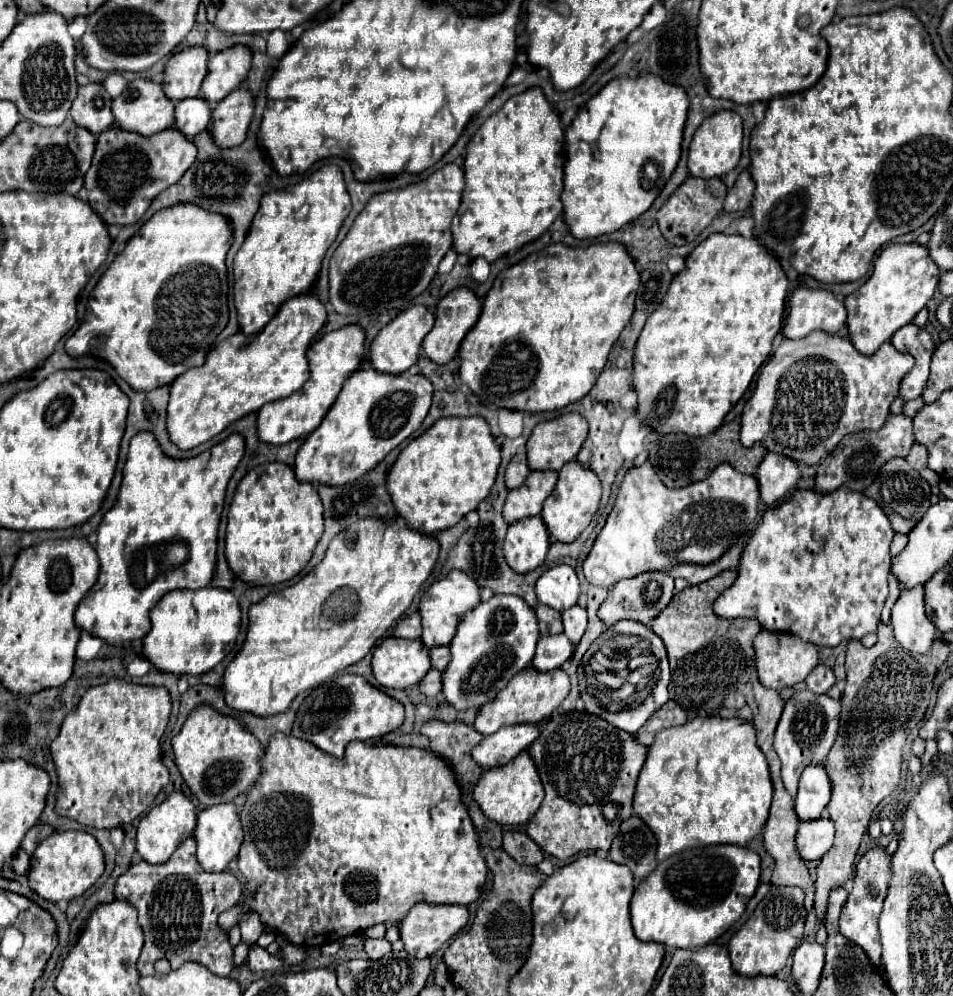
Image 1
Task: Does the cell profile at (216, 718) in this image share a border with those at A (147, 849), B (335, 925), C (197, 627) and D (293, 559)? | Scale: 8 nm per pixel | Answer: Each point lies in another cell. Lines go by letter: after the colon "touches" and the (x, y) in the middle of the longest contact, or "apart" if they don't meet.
A: touches (194, 800)
B: touches (262, 769)
C: apart
D: apart

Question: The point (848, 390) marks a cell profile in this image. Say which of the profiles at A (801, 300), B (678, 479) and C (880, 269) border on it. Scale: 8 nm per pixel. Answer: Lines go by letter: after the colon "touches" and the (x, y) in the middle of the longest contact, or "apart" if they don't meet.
A: touches (809, 333)
B: touches (751, 445)
C: touches (865, 353)

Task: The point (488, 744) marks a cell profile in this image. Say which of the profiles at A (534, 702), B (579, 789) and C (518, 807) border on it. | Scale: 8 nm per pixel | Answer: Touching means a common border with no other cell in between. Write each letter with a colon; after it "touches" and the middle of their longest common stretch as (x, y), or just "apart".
A: touches (512, 725)
B: touches (536, 738)
C: touches (506, 763)

